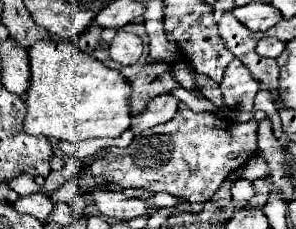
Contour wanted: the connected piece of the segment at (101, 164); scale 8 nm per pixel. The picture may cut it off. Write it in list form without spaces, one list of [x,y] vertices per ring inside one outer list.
[[[179,103],[178,113],[168,123],[152,127],[132,139],[128,147],[108,147],[104,155],[88,165],[94,177],[104,179],[120,187],[140,187],[150,191],[164,191],[182,199],[188,199],[192,211],[202,210],[202,201],[210,199],[222,181],[236,169],[240,169],[256,151],[258,121],[250,119],[238,123],[232,119],[216,117],[214,113],[196,113]]]

